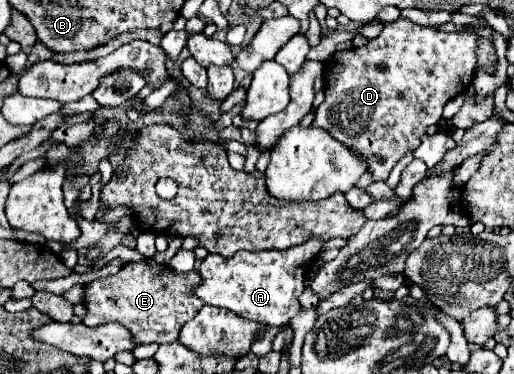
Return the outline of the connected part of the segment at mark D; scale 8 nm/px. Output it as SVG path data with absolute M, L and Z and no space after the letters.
M400 16L398 20L394 22L388 22L384 24L384 30L378 38L370 40L366 46L362 48L350 48L350 50L344 50L344 52L336 52L332 54L326 62L324 62L324 102L314 110L314 122L312 126L316 128L322 128L326 132L330 132L336 140L340 140L344 146L352 148L352 152L360 158L366 160L368 168L366 172L372 174L372 180L378 182L378 180L386 180L390 170L396 166L396 162L410 150L416 150L418 144L420 144L420 138L426 134L426 128L432 126L432 124L438 124L440 118L442 118L442 108L448 100L456 98L458 94L464 94L468 90L468 86L472 84L472 78L474 78L474 72L476 72L476 42L478 42L478 36L474 32L454 32L454 34L448 34L448 32L442 32L442 30L436 30L436 28L426 28L426 26L418 26L410 20L406 20L404 16Z

